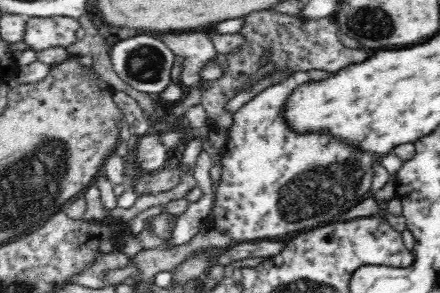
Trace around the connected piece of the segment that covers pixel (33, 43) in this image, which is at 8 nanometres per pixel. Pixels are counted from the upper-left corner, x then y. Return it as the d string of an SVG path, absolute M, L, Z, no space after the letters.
M57 16L31 17L25 20L23 43L29 50L37 52L55 47L66 49L78 42L78 18Z

